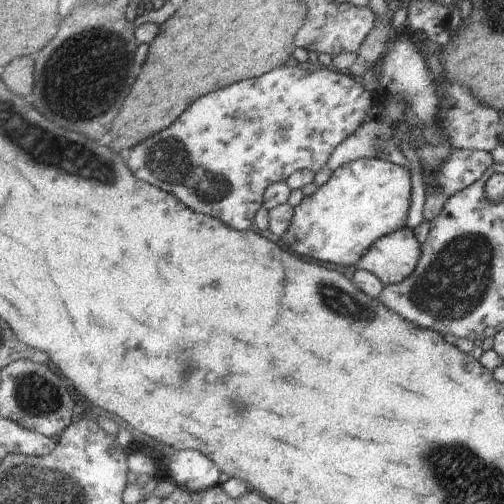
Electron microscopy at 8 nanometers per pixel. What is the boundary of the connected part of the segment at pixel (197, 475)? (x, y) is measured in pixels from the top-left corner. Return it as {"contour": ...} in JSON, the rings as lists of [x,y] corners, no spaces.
{"contour":[[[197,450],[176,451],[167,459],[168,476],[178,487],[202,492],[207,488],[219,486],[222,470],[209,457]]]}

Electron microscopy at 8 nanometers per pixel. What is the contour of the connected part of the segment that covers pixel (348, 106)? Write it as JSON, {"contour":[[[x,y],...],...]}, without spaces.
{"contour":[[[294,62],[261,78],[245,80],[203,96],[187,108],[171,128],[123,156],[127,156],[126,163],[139,180],[179,196],[189,208],[217,216],[237,231],[247,231],[253,228],[258,213],[264,209],[264,194],[271,184],[285,182],[295,172],[315,173],[327,167],[335,148],[367,122],[373,107],[374,92],[365,90],[359,79],[349,72],[337,71],[332,66],[314,68]]]}

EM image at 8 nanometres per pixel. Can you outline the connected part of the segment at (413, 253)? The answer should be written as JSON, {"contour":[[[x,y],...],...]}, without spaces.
{"contour":[[[407,227],[379,239],[359,260],[356,269],[371,272],[384,286],[395,285],[413,275],[421,256],[422,246],[414,230]]]}

